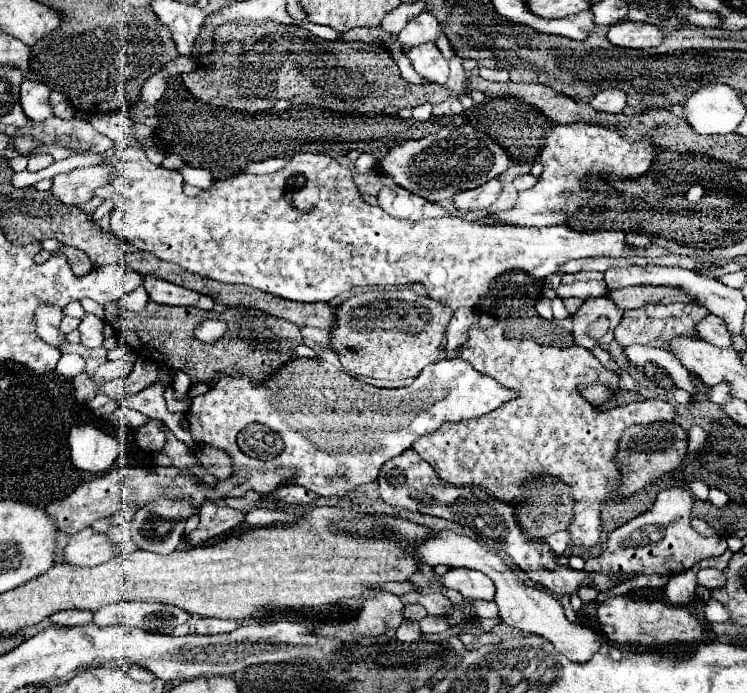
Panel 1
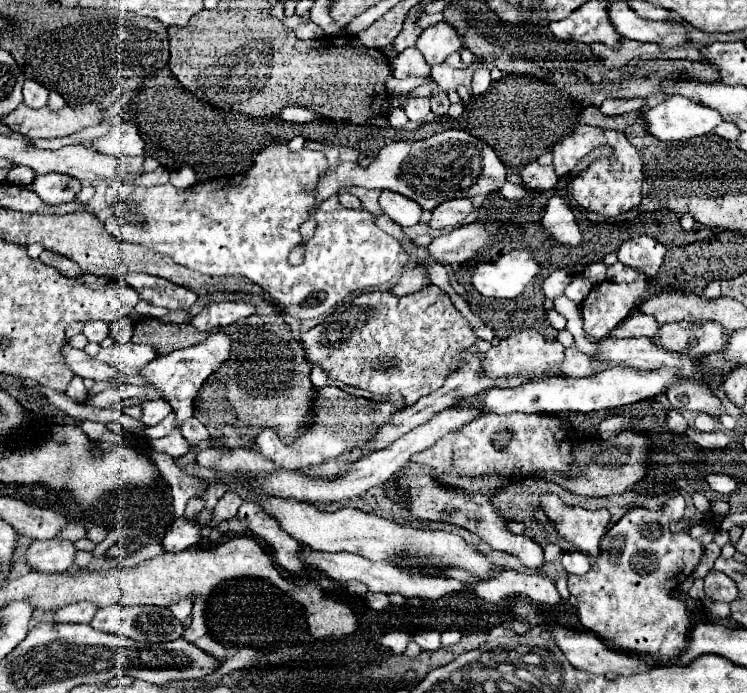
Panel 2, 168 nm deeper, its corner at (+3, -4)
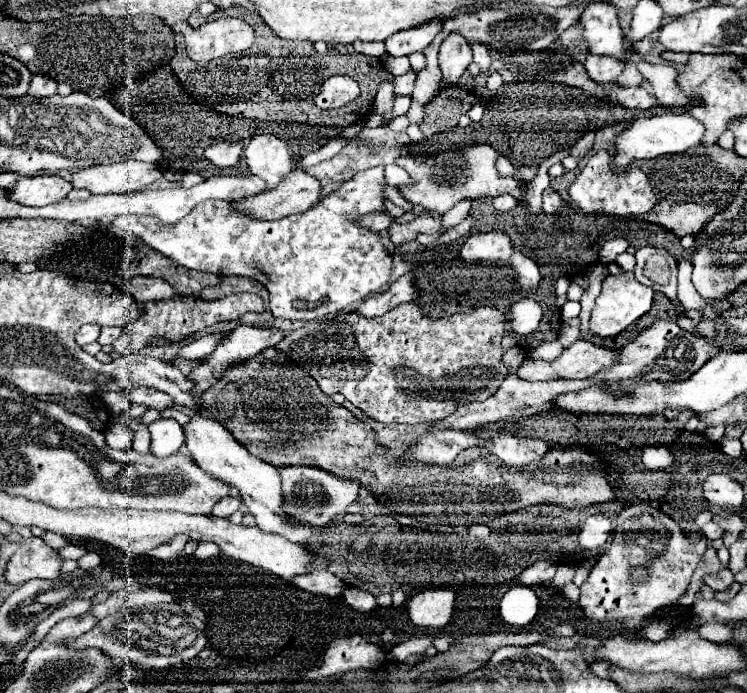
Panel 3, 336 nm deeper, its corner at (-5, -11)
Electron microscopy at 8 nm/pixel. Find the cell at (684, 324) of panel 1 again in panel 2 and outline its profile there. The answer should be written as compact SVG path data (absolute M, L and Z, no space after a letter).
M636 312L632 314L632 324L620 324L618 328L614 328L616 338L638 338L638 336L648 336L652 338L658 330L658 322L654 316Z

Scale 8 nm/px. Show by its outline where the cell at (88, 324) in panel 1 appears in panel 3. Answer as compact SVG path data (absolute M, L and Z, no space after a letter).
M102 327L102 333L98 337L100 345L112 345L122 333L122 327Z

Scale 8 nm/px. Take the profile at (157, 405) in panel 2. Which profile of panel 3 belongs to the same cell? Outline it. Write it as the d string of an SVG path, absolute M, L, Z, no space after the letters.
M156 419L148 425L152 435L152 453L160 457L168 457L178 453L184 443L184 431L176 419Z

